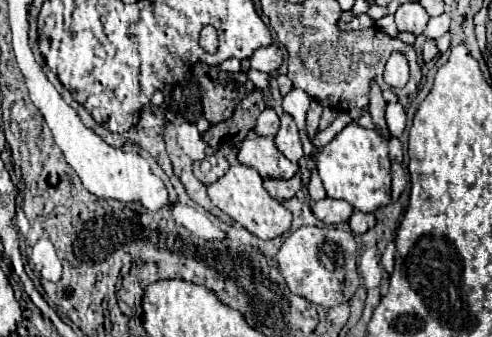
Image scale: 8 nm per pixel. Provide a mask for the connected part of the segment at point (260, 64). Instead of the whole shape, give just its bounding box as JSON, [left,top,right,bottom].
[250,45,282,73]

